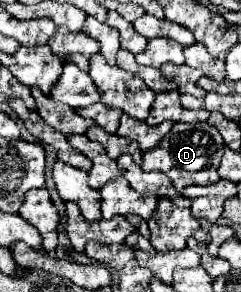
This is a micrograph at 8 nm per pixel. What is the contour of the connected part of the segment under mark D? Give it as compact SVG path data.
M191 122L191 124L175 124L173 130L159 142L159 146L143 152L143 170L159 170L165 172L171 180L175 190L183 190L187 186L209 186L219 182L219 162L223 156L223 138L217 128L207 122Z

